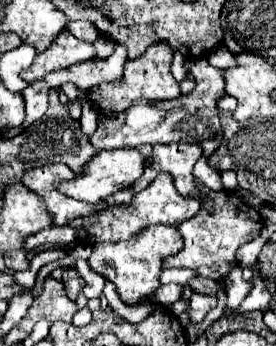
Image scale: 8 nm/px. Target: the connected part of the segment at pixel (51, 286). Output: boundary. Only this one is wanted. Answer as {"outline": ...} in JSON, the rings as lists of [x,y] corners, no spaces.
{"outline":[[[52,276],[46,278],[44,282],[44,292],[36,298],[36,306],[42,318],[46,320],[66,320],[70,322],[72,316],[78,312],[76,302],[72,302],[66,292],[64,284],[54,280]]]}

